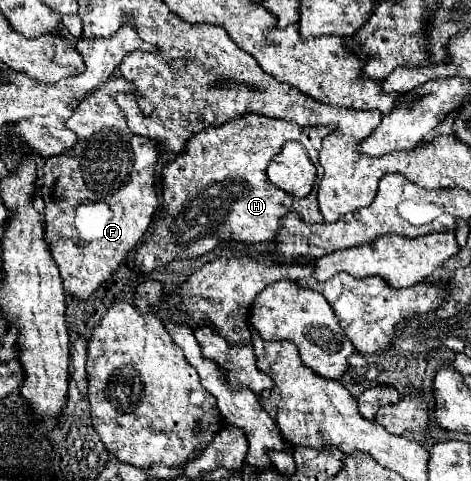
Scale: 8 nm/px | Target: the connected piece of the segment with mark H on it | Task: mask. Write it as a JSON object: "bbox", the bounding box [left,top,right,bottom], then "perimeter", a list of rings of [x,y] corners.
{"bbox":[135,113,333,273],"perimeter":[[[257,113],[241,115],[221,127],[209,127],[205,131],[195,133],[189,139],[187,155],[179,155],[171,165],[163,169],[163,209],[161,217],[155,223],[153,233],[141,243],[135,253],[135,267],[143,273],[151,273],[161,265],[171,263],[173,259],[193,259],[203,257],[213,251],[221,239],[233,239],[237,243],[267,243],[277,237],[281,229],[281,219],[287,213],[297,213],[305,223],[323,223],[317,193],[309,193],[309,197],[291,197],[285,191],[269,185],[267,179],[267,165],[273,155],[281,149],[285,141],[313,141],[313,151],[321,149],[323,137],[333,133],[331,125],[317,125],[317,127],[299,127],[295,123],[273,119]]]}

